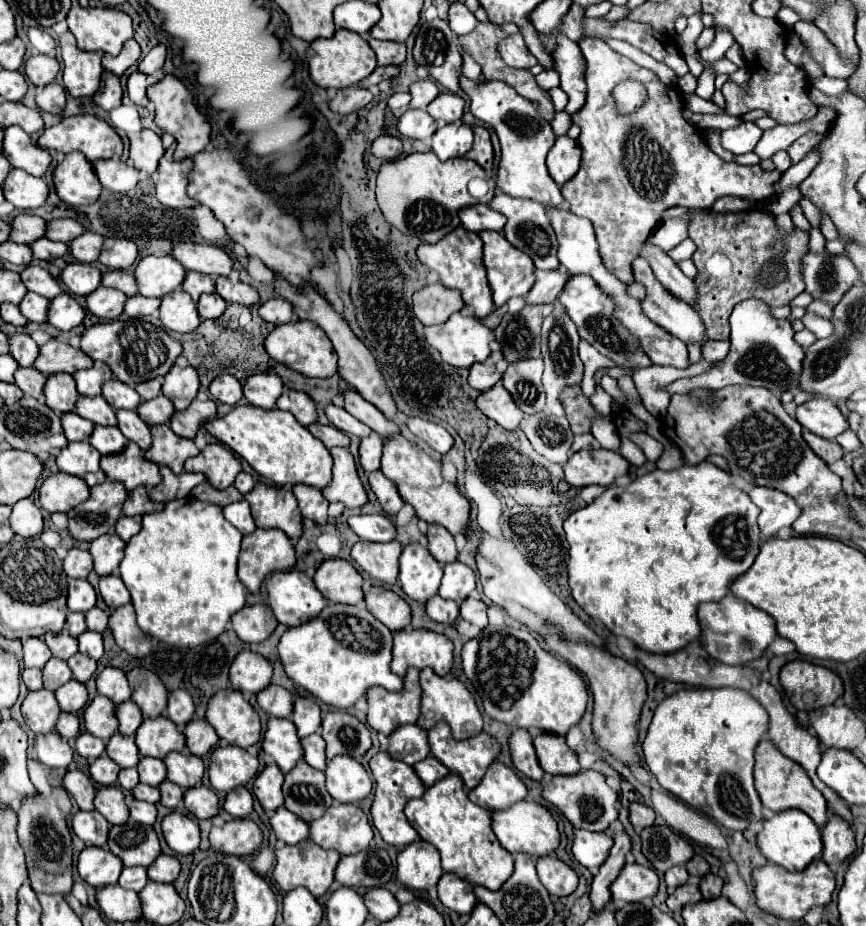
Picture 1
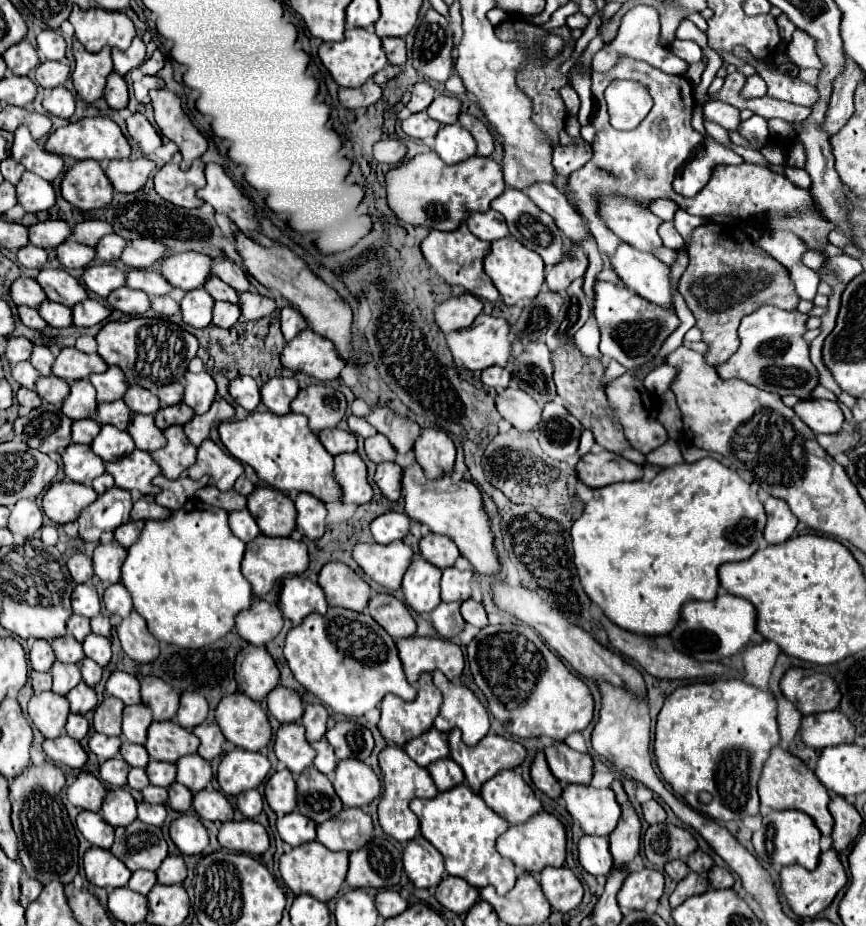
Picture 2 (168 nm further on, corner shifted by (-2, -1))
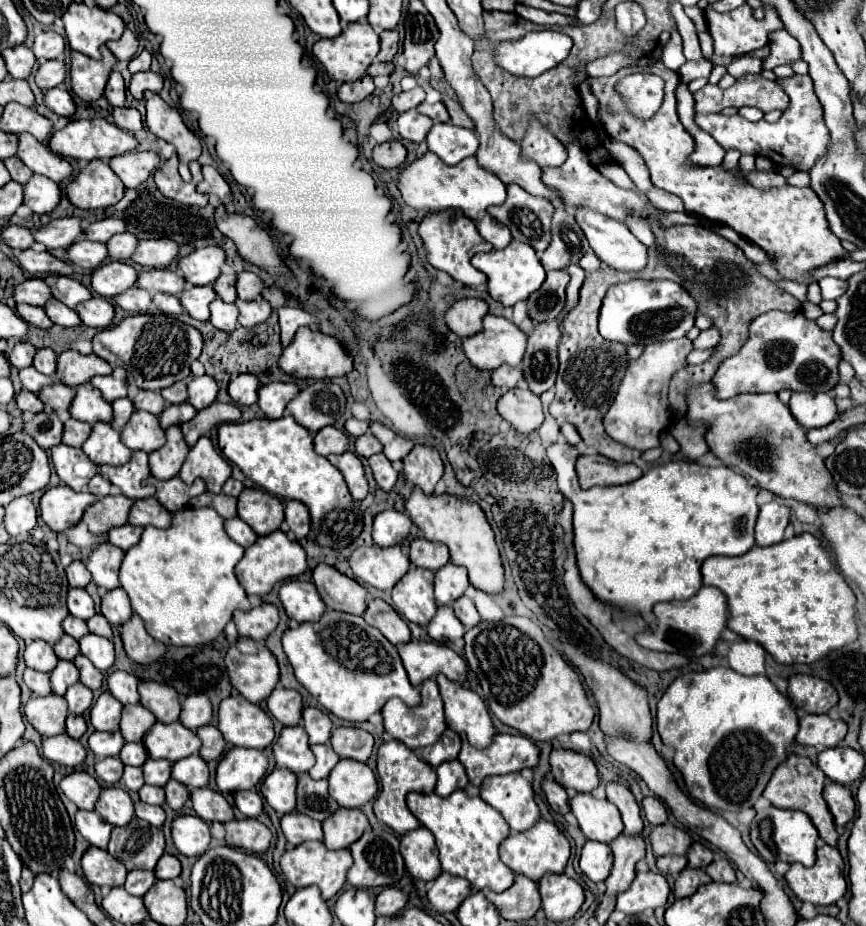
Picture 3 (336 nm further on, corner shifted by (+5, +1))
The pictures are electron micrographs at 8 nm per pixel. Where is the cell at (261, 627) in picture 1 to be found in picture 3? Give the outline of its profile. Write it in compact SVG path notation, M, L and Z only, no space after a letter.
M260 604L258 608L252 608L248 612L236 610L234 622L240 636L252 638L252 640L264 640L280 622L278 608L272 604Z

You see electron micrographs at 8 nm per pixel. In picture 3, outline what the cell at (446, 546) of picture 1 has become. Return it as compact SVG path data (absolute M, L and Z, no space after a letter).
M414 538L410 544L410 562L420 568L428 570L438 570L444 564L448 564L450 552L448 546L430 542L426 538Z

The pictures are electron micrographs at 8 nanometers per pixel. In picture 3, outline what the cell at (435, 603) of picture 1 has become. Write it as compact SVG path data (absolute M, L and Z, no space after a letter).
M440 606L440 612L436 612L436 620L432 620L432 624L428 624L426 630L428 630L428 636L440 644L446 644L464 636L464 626L456 618L450 606Z

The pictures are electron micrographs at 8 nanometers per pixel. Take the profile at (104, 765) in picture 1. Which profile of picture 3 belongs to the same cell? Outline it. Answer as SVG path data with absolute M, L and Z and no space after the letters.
M116 756L116 758L98 760L94 768L96 768L96 776L98 776L100 780L104 780L106 784L118 784L120 778L122 778L124 764L122 764L122 760Z

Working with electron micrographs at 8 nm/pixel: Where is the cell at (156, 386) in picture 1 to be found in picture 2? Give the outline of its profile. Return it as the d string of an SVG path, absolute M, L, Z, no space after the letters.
M171 384L171 386L159 388L157 396L163 402L163 406L173 406L173 404L179 404L183 400L183 392L185 392L183 384Z

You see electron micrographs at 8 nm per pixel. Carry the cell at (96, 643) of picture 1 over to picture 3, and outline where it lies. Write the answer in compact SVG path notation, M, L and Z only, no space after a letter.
M86 634L80 642L80 652L90 658L90 662L98 670L108 670L114 664L114 646L108 638L96 636L96 634Z

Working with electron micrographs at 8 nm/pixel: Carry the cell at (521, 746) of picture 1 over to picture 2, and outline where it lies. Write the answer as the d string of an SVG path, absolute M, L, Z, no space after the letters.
M539 752L537 758L535 758L533 764L531 764L531 778L533 778L535 786L537 786L541 792L545 792L549 798L553 798L553 800L559 800L559 798L561 798L563 788L561 788L559 780L551 774L551 770L549 770L549 766L547 766L547 762L545 762L543 752Z

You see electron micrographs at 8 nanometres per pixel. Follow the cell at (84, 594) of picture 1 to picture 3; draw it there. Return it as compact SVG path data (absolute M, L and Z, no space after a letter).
M70 588L68 592L68 610L72 616L88 620L92 618L94 612L94 600L90 598L90 594L84 588Z

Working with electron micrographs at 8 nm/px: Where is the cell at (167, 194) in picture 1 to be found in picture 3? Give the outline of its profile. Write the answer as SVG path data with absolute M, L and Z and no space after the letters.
M172 156L168 158L156 172L154 172L154 182L158 186L158 190L180 202L186 206L206 206L208 204L208 196L206 194L198 194L196 192L196 184L200 180L200 164L192 162L190 164L190 172L192 172L192 182L184 182L178 174L178 158Z

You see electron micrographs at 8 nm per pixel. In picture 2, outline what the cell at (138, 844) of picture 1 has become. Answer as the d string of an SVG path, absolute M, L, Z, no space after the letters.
M133 820L129 826L115 828L115 844L111 854L135 872L135 870L157 870L167 856L167 842L161 828L149 826L141 820Z

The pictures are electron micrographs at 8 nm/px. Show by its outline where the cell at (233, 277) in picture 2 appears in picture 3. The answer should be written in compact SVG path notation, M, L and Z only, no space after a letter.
M240 272L236 276L236 290L238 298L254 300L254 296L258 296L262 290L262 280L254 272Z

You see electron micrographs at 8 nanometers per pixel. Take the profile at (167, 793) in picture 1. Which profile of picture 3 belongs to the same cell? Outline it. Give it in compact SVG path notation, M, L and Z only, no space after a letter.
M170 780L170 782L164 786L164 790L166 790L166 804L168 804L172 810L180 810L180 808L186 804L188 796L190 796L190 792L186 790L186 786L180 784L180 782L176 782L176 780Z

